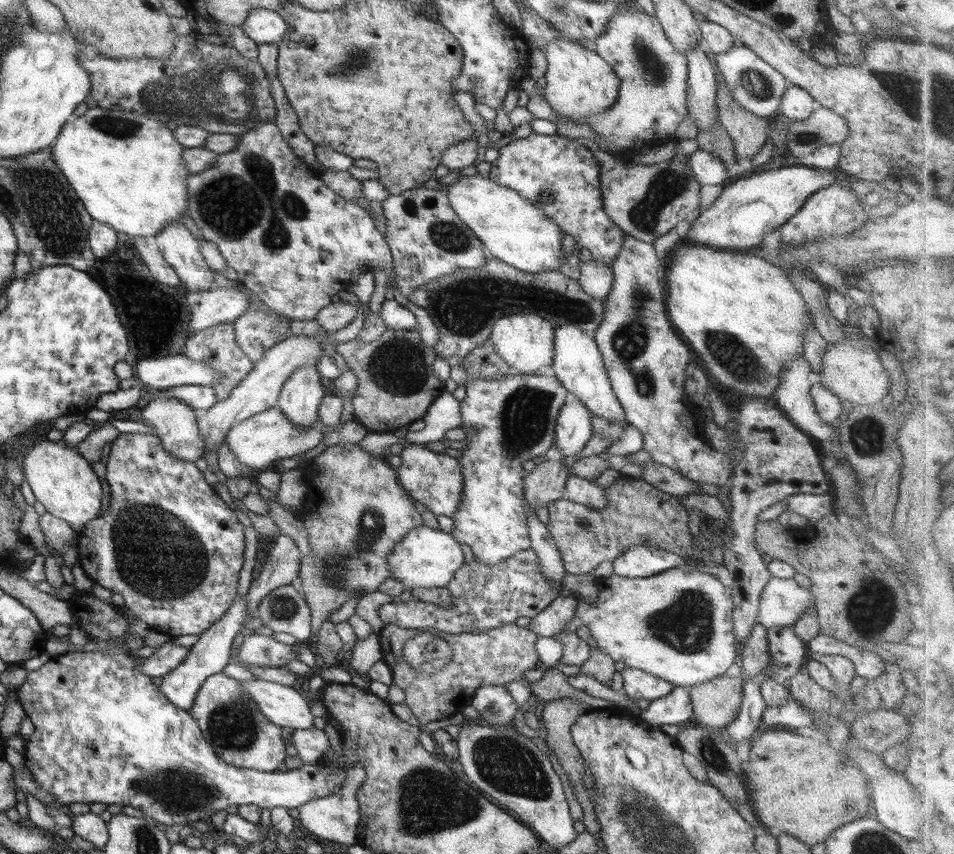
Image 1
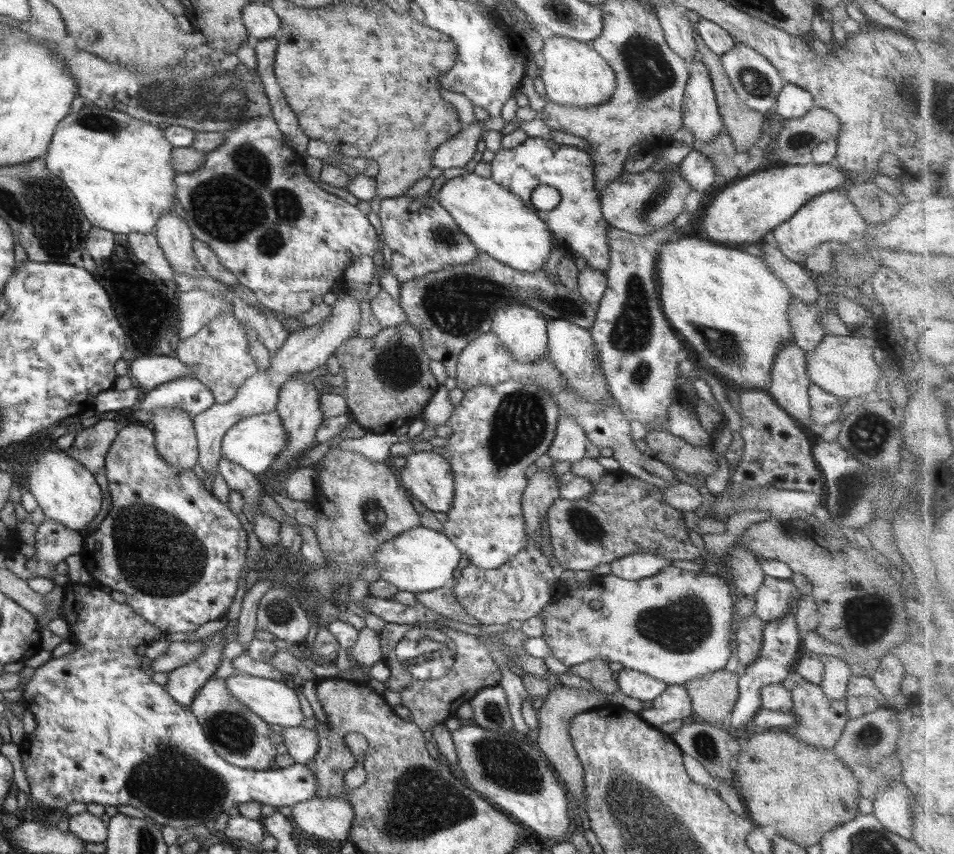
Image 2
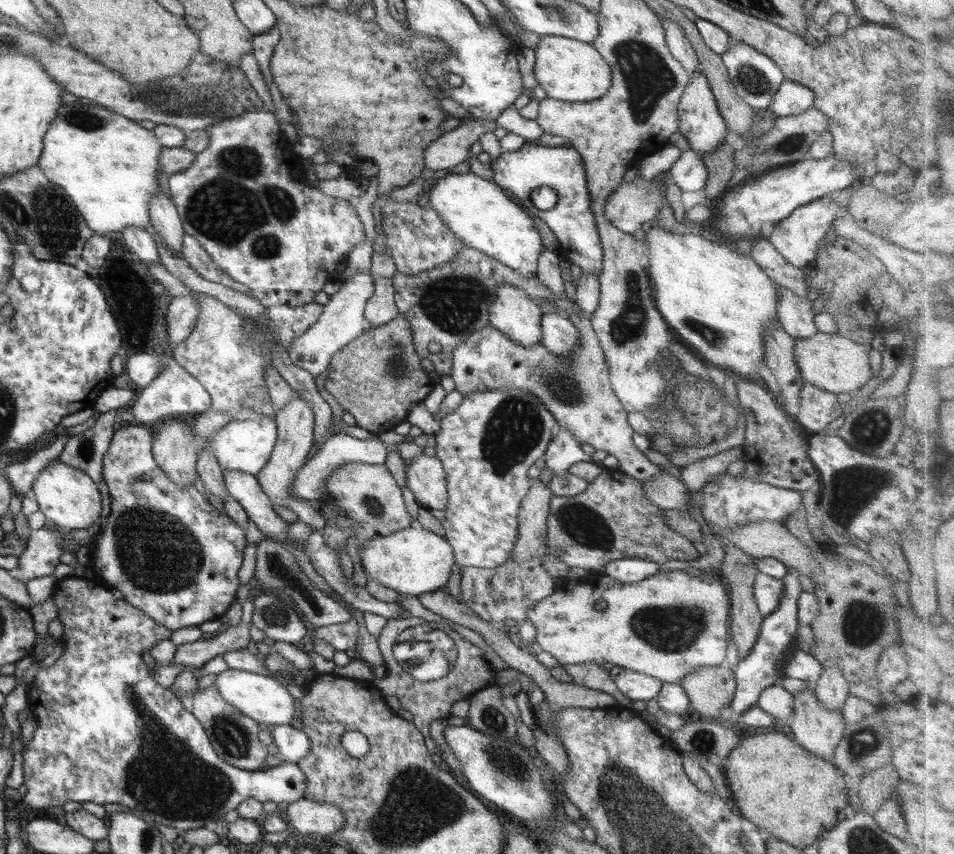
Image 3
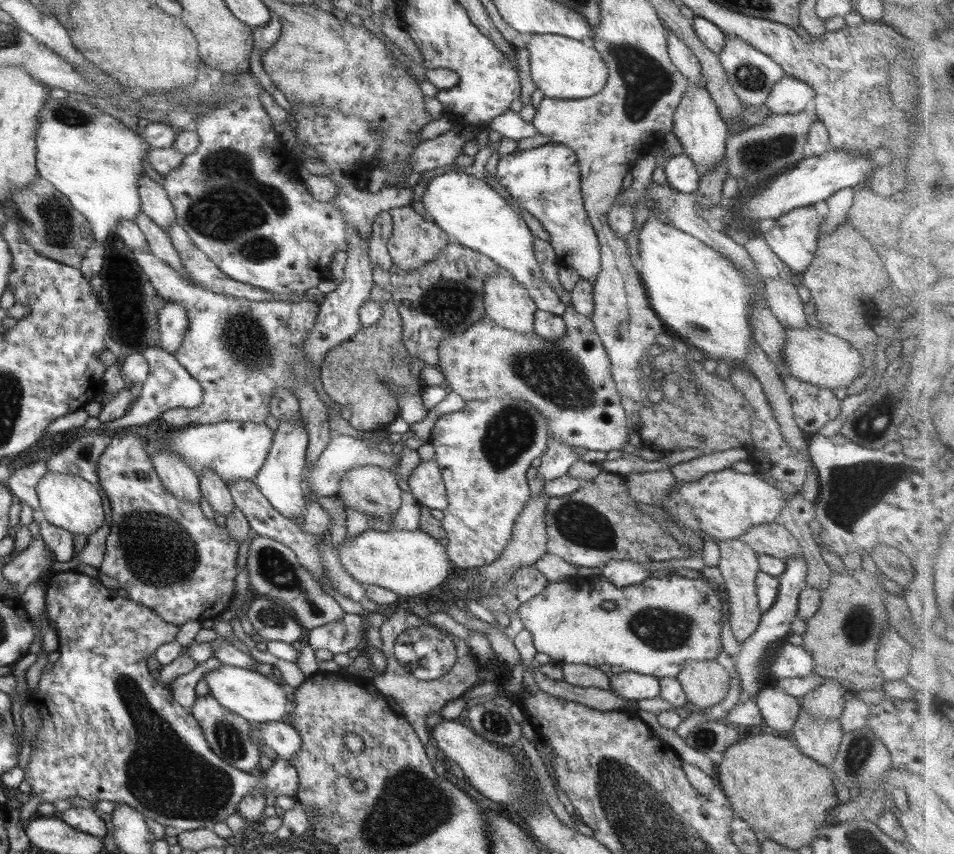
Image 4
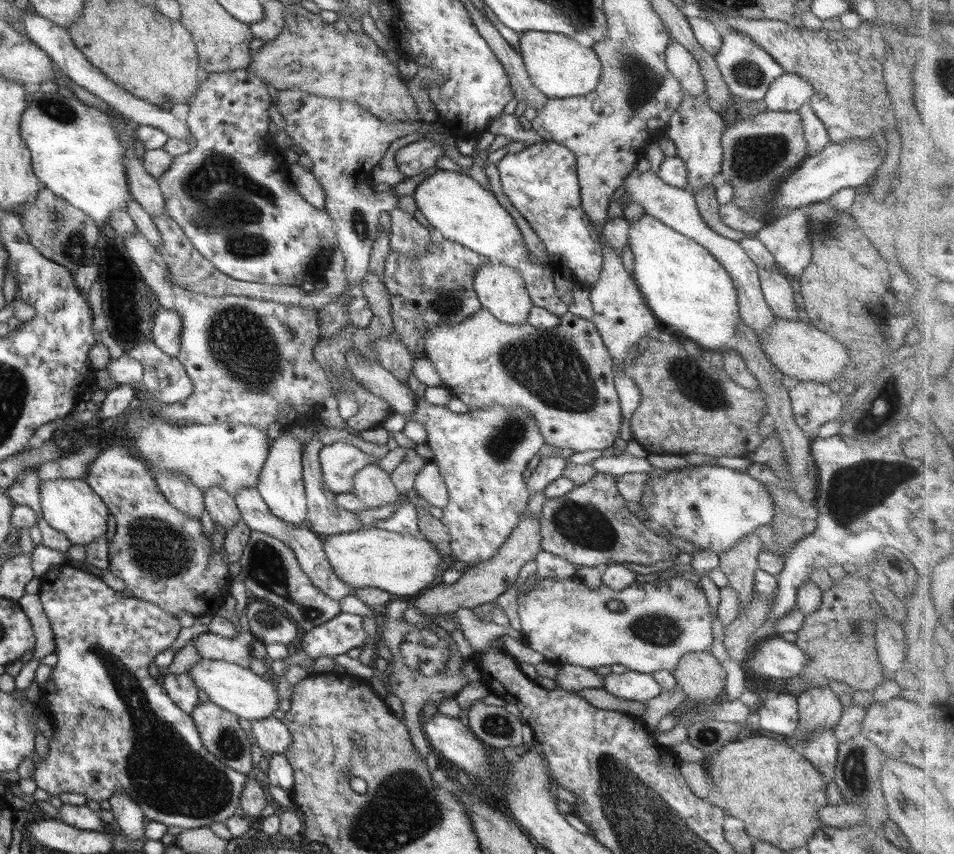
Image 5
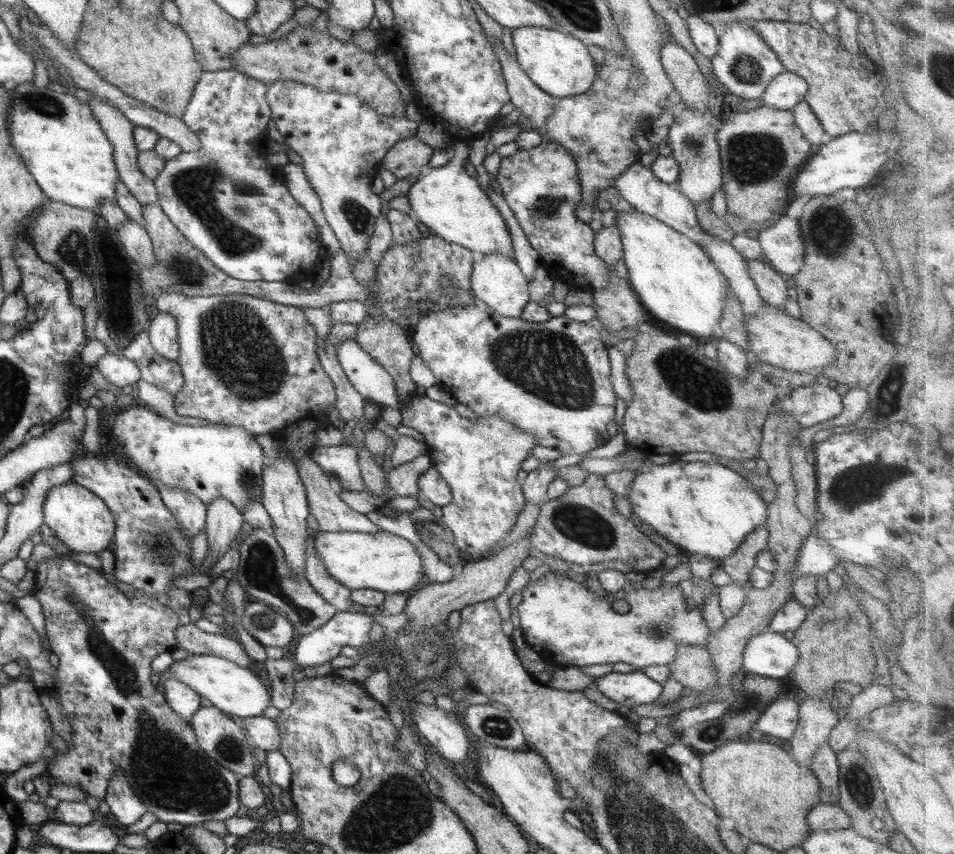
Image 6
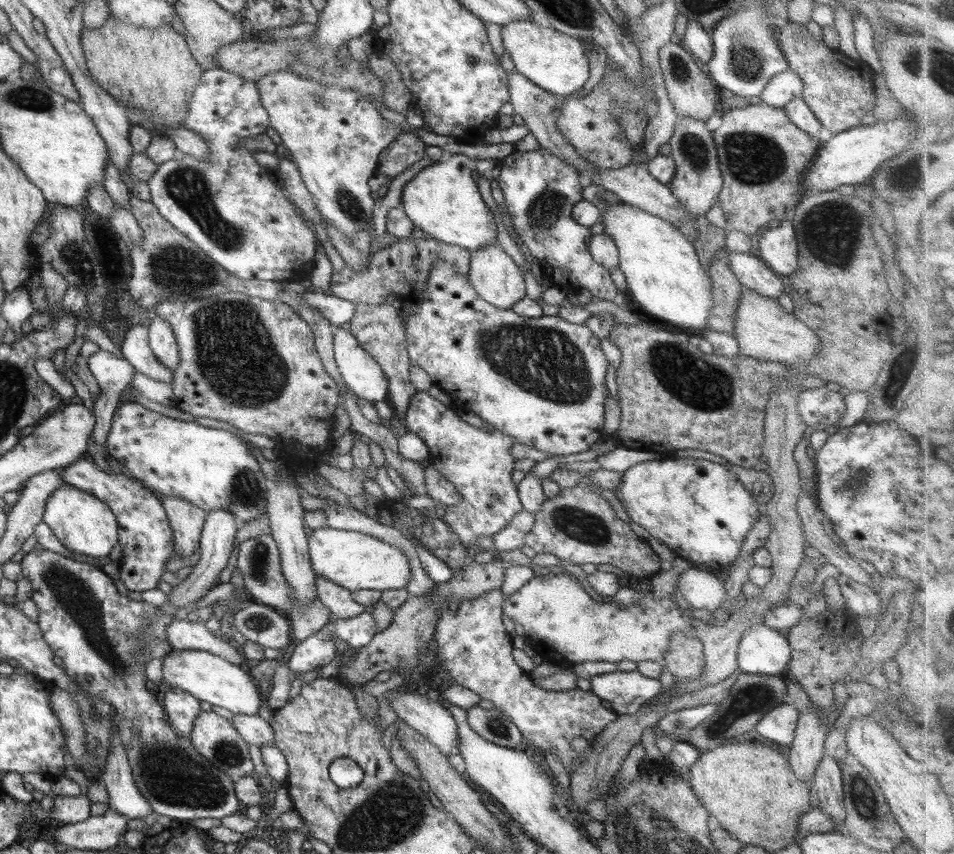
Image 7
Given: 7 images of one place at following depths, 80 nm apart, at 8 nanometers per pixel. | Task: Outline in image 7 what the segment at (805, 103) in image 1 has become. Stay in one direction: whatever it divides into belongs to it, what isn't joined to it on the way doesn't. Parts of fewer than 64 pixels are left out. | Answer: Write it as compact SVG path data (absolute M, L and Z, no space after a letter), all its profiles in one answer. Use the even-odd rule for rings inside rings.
M792 70L775 74L759 96L766 104L782 109L793 98L800 97L803 80Z

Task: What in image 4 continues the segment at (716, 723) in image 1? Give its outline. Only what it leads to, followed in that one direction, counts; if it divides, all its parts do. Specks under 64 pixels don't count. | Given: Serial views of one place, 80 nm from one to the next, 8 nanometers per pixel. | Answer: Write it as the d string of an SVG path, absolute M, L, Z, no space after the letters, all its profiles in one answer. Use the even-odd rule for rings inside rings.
M688 660L676 679L687 700L700 712L722 702L732 682L729 672L715 660Z

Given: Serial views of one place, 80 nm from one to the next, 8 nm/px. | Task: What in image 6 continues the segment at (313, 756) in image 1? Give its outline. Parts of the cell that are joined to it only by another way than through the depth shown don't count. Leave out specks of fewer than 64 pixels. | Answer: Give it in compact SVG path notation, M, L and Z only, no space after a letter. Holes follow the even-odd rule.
M256 716L254 718L244 718L244 733L252 746L262 748L272 752L279 747L280 735L276 720Z

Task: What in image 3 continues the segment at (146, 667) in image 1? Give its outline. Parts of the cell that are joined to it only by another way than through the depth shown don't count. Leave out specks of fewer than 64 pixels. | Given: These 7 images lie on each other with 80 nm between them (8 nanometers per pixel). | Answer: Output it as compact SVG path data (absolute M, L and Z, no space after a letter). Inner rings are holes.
M249 596L242 607L242 617L238 625L228 625L225 630L215 636L176 646L175 656L168 666L198 669L218 655L229 651L244 651L248 648L248 644L252 641L249 628L253 615L253 599Z

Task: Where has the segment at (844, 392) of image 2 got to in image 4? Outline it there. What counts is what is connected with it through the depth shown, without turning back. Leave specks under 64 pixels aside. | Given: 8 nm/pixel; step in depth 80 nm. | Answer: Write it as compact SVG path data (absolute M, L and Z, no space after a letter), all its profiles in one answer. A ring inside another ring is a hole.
M810 326L801 329L786 327L785 337L783 362L790 376L801 382L829 388L841 395L855 378L862 375L860 351L839 336Z

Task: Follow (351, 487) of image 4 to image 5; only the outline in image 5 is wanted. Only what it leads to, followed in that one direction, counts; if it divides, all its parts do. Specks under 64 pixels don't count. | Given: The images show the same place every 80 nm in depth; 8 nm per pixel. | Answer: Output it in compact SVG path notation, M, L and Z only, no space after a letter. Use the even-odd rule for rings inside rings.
M368 463L353 478L353 490L368 509L395 503L403 495L391 481L389 472L382 470L376 463Z

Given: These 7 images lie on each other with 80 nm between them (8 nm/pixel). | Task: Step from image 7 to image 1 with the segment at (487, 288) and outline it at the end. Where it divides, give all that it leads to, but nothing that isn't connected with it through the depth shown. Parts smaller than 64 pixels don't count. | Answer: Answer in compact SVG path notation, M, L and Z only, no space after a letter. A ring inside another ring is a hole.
M510 314L495 320L491 336L495 351L512 367L514 374L543 374L551 372L554 352L554 329L549 320L538 314Z

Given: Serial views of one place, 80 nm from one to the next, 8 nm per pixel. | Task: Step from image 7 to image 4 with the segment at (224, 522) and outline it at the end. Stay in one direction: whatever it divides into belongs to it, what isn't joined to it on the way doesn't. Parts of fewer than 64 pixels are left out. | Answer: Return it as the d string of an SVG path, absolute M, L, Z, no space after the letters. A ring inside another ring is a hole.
M205 468L199 477L201 496L210 504L213 512L228 516L235 507L229 486L209 468Z

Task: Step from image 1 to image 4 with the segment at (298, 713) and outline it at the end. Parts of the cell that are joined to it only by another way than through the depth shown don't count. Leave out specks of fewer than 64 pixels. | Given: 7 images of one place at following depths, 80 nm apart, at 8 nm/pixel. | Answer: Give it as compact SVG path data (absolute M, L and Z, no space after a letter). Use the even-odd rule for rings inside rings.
M222 664L218 668L210 669L204 674L204 682L208 691L223 708L242 716L248 722L268 723L283 722L286 716L286 704L291 697L286 695L282 685L278 685L272 676L262 676L257 671L252 672L236 666Z

